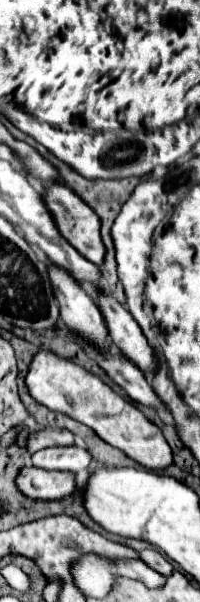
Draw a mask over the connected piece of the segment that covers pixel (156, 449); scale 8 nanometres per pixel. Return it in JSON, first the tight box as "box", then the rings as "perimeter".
{"box":[26,351,172,471],"perimeter":[[[38,351],[26,373],[26,387],[40,405],[88,425],[102,441],[120,449],[142,467],[158,471],[172,465],[172,451],[162,437],[160,427],[150,423],[138,407],[114,393],[98,375],[86,371],[74,361],[58,357],[52,351]]]}

